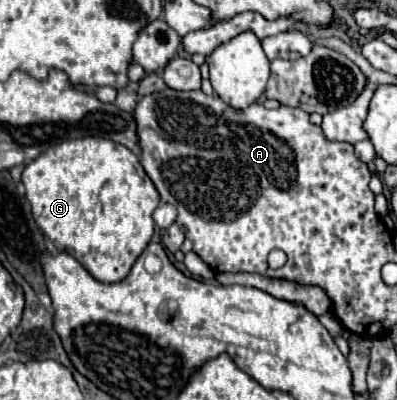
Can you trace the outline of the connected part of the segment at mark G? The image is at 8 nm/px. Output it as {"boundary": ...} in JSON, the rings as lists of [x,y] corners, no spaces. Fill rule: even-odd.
{"boundary":[[[99,137],[57,143],[23,169],[21,181],[41,233],[57,247],[57,251],[75,257],[101,283],[117,283],[125,279],[153,237],[155,223],[151,215],[159,205],[159,193],[141,167],[139,157],[121,143]]]}

